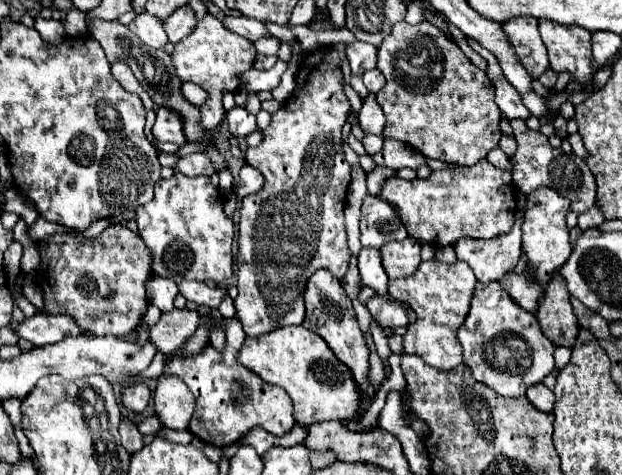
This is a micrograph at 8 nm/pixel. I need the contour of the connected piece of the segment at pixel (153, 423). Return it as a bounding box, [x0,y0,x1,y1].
[138,417,160,435]

